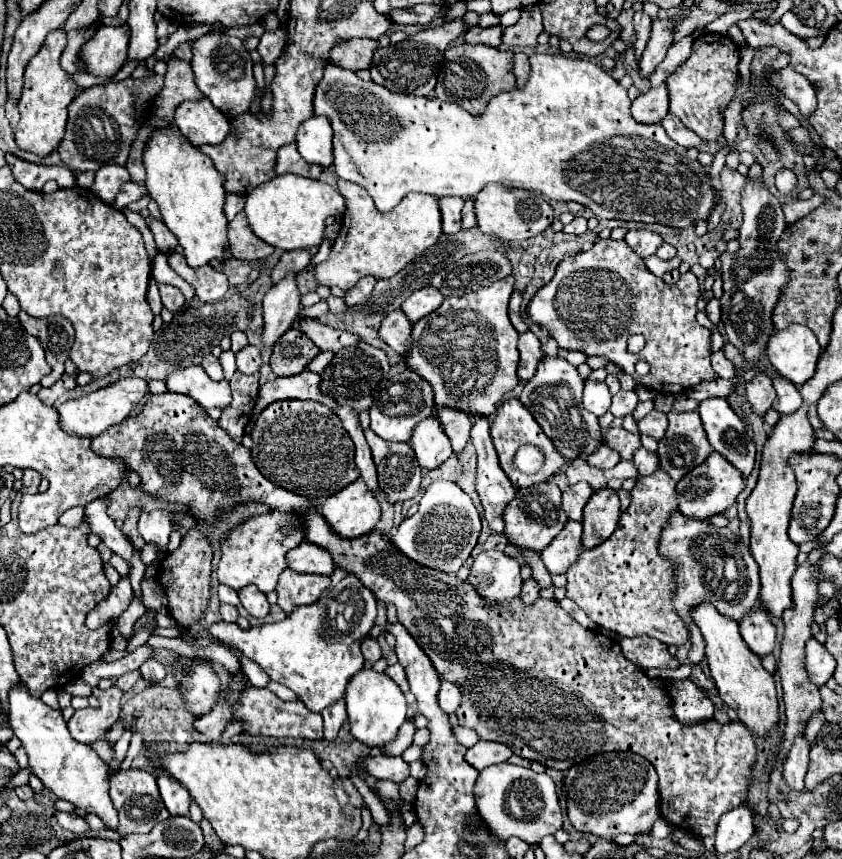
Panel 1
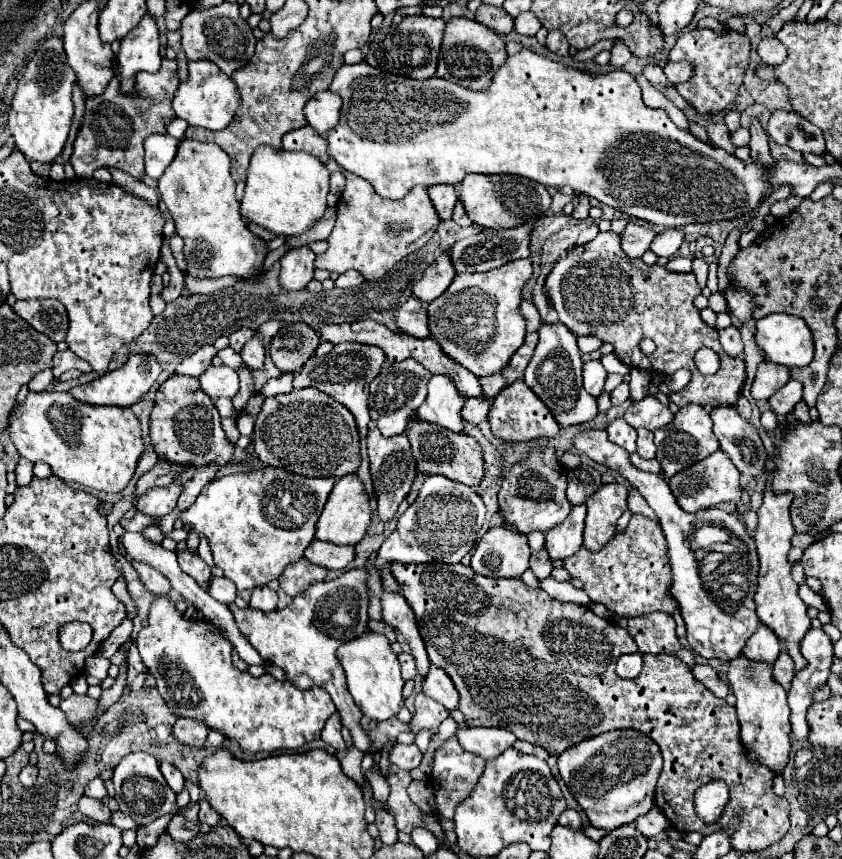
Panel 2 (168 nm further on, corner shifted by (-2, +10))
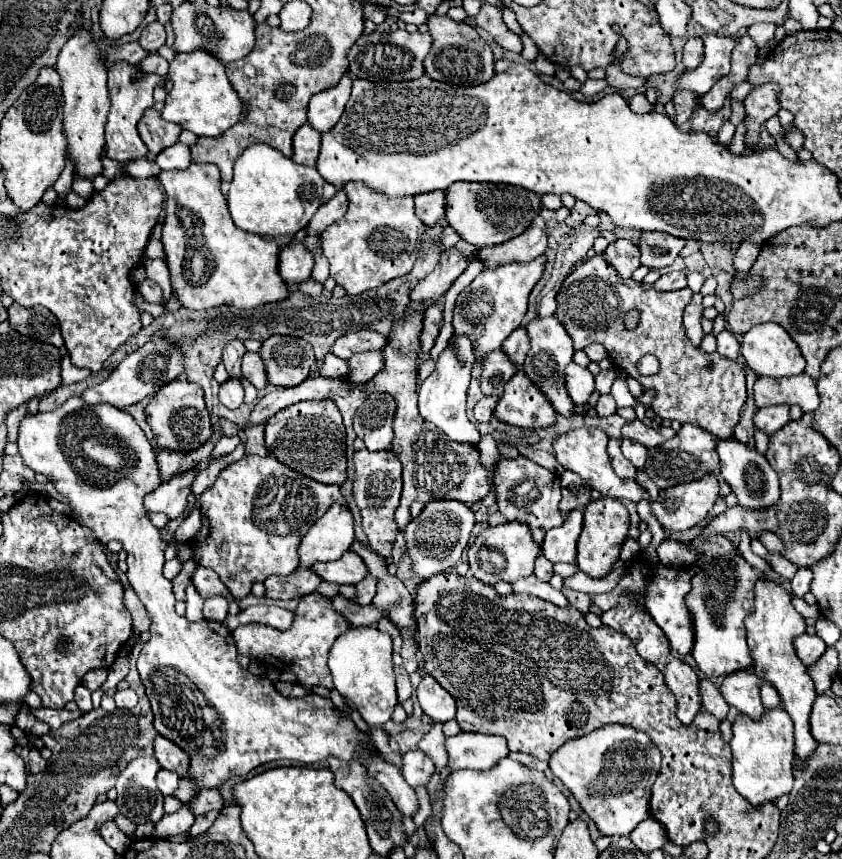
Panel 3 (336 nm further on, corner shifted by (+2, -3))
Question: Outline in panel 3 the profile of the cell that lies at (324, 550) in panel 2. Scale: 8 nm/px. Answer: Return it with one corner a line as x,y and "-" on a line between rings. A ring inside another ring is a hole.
347,551
341,559
337,559
333,563
317,563
311,571
315,571
321,579
325,579
329,583
337,583
337,585
341,585
341,583
357,585
369,573
363,559
353,551

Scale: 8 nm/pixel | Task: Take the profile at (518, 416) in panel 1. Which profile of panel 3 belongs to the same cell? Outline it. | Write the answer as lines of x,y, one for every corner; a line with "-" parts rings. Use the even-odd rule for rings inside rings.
519,369
511,381
505,385
505,391
495,407
495,415
511,425
517,427
549,427
555,423
555,409
553,405
549,405
549,401
545,401
545,393
541,393
533,381
529,381
529,377
525,377
525,371

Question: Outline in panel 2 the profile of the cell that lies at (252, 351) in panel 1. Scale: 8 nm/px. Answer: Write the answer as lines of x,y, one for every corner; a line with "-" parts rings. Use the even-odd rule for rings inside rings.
253,336
253,338
243,346
243,350
241,350
239,354
241,354
245,366
249,366
249,368
253,368
253,370
257,370
257,368
263,366
265,348
263,348
263,344
259,342
257,336

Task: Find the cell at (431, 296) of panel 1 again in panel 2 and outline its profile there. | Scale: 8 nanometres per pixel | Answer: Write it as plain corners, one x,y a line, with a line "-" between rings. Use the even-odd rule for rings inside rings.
441,254
423,274
423,278
415,284
413,296
421,302
431,302
439,298
451,284
455,272
447,254

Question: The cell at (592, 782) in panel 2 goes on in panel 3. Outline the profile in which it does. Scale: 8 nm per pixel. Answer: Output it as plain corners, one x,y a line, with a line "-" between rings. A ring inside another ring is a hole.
605,725
585,737
573,739
561,749
557,749
549,761
551,771
555,777
563,781
563,785
569,787
573,797
581,803
583,811
597,823
601,835
629,835
645,817
649,817
649,799
651,799
651,785
657,777
657,771
661,767
661,751
657,745
645,735
643,731
635,731
629,725

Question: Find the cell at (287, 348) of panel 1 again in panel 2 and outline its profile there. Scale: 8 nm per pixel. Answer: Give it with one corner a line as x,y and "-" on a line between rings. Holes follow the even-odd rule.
293,322
283,326
277,336
273,336
269,356
281,372
297,372
317,350
317,346
317,332
305,322

